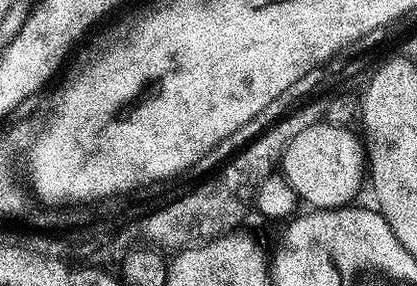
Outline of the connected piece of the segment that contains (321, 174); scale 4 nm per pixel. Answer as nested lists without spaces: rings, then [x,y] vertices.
[[[322,122],[314,125],[311,129],[302,131],[297,138],[293,139],[284,151],[281,161],[281,175],[287,180],[288,185],[295,191],[296,197],[303,200],[315,210],[338,210],[350,205],[359,188],[359,183],[365,180],[365,148],[360,137],[355,136],[346,127],[334,128],[331,124]]]

